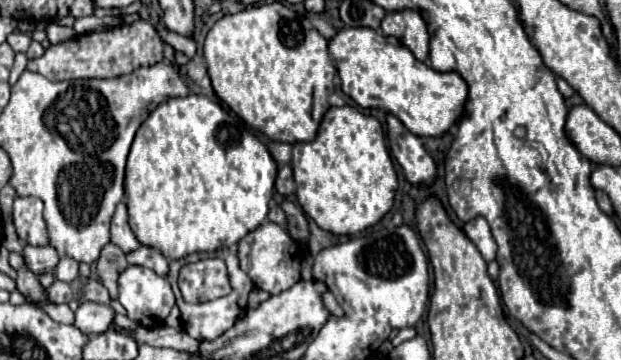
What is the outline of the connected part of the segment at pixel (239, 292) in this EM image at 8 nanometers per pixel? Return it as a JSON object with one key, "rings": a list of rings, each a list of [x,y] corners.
{"rings":[[[230,247],[230,249],[218,249],[214,253],[204,253],[200,257],[220,257],[226,261],[226,267],[230,271],[230,285],[232,285],[232,293],[222,297],[222,299],[216,299],[216,301],[206,301],[206,303],[198,303],[198,305],[192,305],[192,303],[186,303],[180,295],[180,289],[178,289],[178,271],[180,267],[184,267],[186,263],[190,261],[198,261],[198,255],[188,255],[188,257],[182,257],[178,261],[170,261],[170,273],[168,273],[168,283],[172,285],[174,289],[174,295],[176,295],[176,305],[180,307],[180,319],[182,319],[182,327],[186,329],[186,333],[194,339],[216,339],[218,335],[222,335],[222,331],[230,329],[234,325],[234,319],[238,319],[244,311],[246,311],[246,299],[248,299],[248,293],[252,291],[254,283],[252,279],[240,269],[240,261],[238,261],[238,255],[236,255],[236,247]]]}

